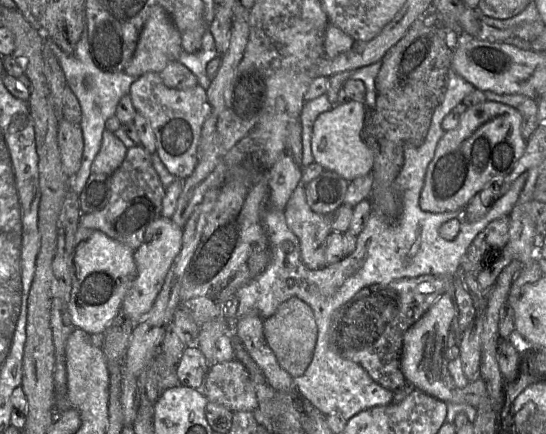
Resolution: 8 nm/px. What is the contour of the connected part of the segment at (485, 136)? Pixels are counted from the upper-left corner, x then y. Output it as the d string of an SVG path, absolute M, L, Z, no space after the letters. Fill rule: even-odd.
M484 101L468 107L458 126L446 131L438 142L420 193L421 209L430 213L462 209L488 184L508 175L526 148L521 121L517 108L499 102Z

